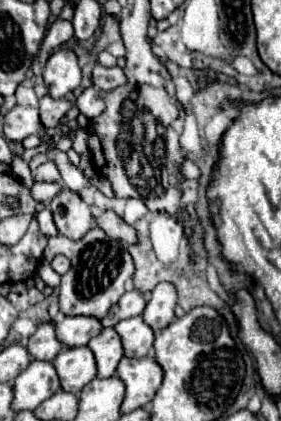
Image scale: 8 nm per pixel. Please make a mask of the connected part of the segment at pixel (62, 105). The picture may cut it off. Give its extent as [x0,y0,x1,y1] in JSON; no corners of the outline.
[40,94,72,126]

